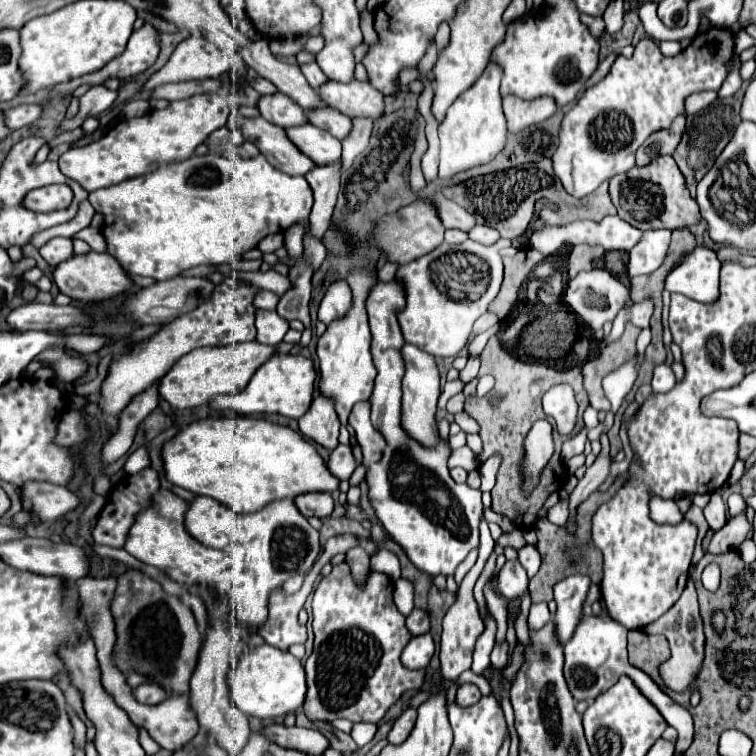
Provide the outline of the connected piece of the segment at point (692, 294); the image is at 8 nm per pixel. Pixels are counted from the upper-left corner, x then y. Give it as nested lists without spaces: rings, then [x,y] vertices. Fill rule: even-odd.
[[[695,247],[685,261],[669,273],[665,289],[699,303],[713,303],[719,295],[719,267],[721,261],[713,249]]]

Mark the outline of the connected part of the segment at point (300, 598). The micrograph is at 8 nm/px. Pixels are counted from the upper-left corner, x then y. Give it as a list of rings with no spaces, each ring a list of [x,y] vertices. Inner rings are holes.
[[[317,567],[307,575],[305,585],[295,595],[285,595],[283,589],[273,589],[269,597],[269,617],[267,621],[255,631],[265,639],[265,643],[277,647],[277,649],[289,649],[295,643],[307,641],[307,627],[297,621],[297,613],[303,607],[307,595],[313,589],[313,579],[317,575]]]

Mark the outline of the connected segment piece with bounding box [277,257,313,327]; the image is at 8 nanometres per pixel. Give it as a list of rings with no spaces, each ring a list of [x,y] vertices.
[[[303,257],[295,259],[295,267],[289,271],[291,289],[279,299],[277,313],[285,321],[299,319],[309,327],[309,297],[311,297],[311,275],[309,265],[305,265]]]

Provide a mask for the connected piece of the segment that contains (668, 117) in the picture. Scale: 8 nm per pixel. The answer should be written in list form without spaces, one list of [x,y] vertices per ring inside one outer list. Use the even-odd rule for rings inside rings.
[[[711,29],[703,35],[697,35],[693,43],[683,49],[677,57],[665,57],[659,51],[659,45],[653,39],[641,39],[635,47],[633,57],[619,55],[611,65],[609,73],[593,87],[589,87],[579,101],[563,115],[559,127],[559,145],[551,155],[553,171],[561,179],[563,189],[573,197],[585,197],[593,193],[603,181],[609,181],[613,175],[625,173],[635,165],[635,151],[641,143],[655,131],[667,129],[671,121],[683,113],[683,101],[687,95],[697,91],[713,89],[717,91],[727,75],[727,61],[733,55],[733,35],[729,29]]]

